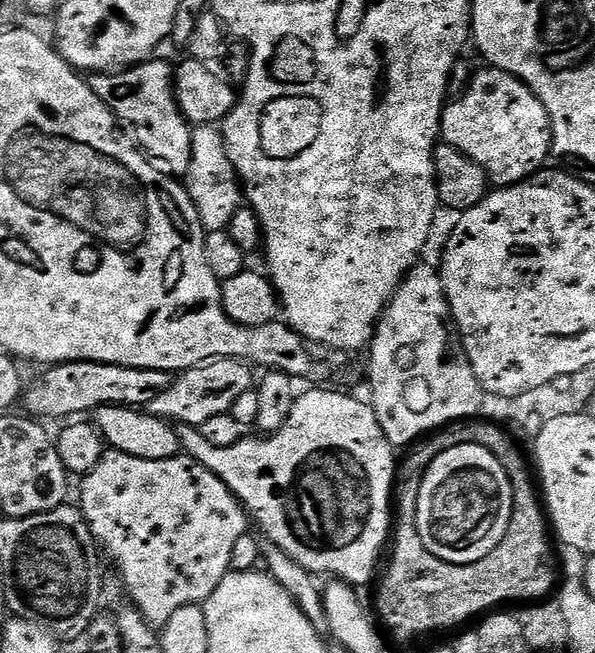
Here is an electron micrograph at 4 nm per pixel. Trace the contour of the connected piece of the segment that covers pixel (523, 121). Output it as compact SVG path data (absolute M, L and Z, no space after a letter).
M491 66L481 69L460 96L445 103L440 119L443 143L478 162L493 185L523 184L547 165L544 163L549 163L552 123L542 102L517 76Z

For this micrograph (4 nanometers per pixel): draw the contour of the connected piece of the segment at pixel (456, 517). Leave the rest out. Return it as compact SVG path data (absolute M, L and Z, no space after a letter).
M459 444L445 448L426 470L418 490L417 534L423 548L438 559L473 564L507 534L512 517L512 487L502 462L482 446Z

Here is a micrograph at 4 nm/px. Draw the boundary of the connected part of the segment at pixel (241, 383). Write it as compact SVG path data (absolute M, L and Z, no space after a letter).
M214 360L200 365L198 368L187 368L185 372L179 373L173 379L171 386L158 394L153 401L147 404L147 411L151 415L159 416L161 420L175 422L177 425L190 424L198 426L202 422L207 422L209 418L214 418L223 412L231 413L234 402L242 398L242 394L253 391L254 376L253 369L245 364L243 360Z

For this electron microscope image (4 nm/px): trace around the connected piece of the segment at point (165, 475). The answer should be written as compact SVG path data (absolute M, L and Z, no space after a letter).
M108 450L98 462L98 466L94 466L94 470L90 470L87 476L79 481L79 484L80 501L78 501L78 507L85 522L88 523L88 529L92 531L93 541L103 551L105 548L112 555L112 560L116 563L116 572L120 575L120 580L124 583L129 598L132 599L129 600L131 607L136 608L156 630L164 628L166 622L170 622L171 616L176 611L182 610L182 606L203 605L204 601L210 598L210 594L214 594L214 590L218 590L218 582L222 582L222 578L226 578L230 571L230 554L234 550L235 544L238 543L238 538L246 535L250 528L249 517L236 495L213 472L203 468L191 456L181 454L165 460L143 460L142 458L134 458L125 452Z

